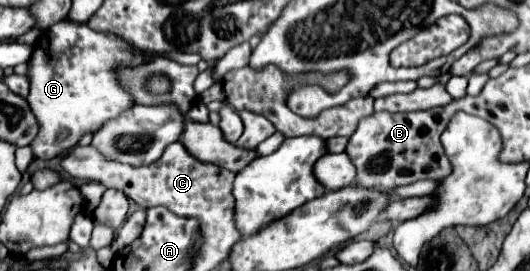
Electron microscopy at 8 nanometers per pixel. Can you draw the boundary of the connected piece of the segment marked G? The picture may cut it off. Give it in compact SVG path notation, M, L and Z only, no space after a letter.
M62 21L42 33L34 45L28 71L28 103L40 123L40 135L30 147L38 159L64 155L64 151L78 143L82 133L94 133L106 119L114 119L126 107L134 105L114 75L116 67L136 67L148 59L134 55L132 49L134 47L128 47L128 43L122 43L122 39L114 35L92 31L86 23L76 25Z

